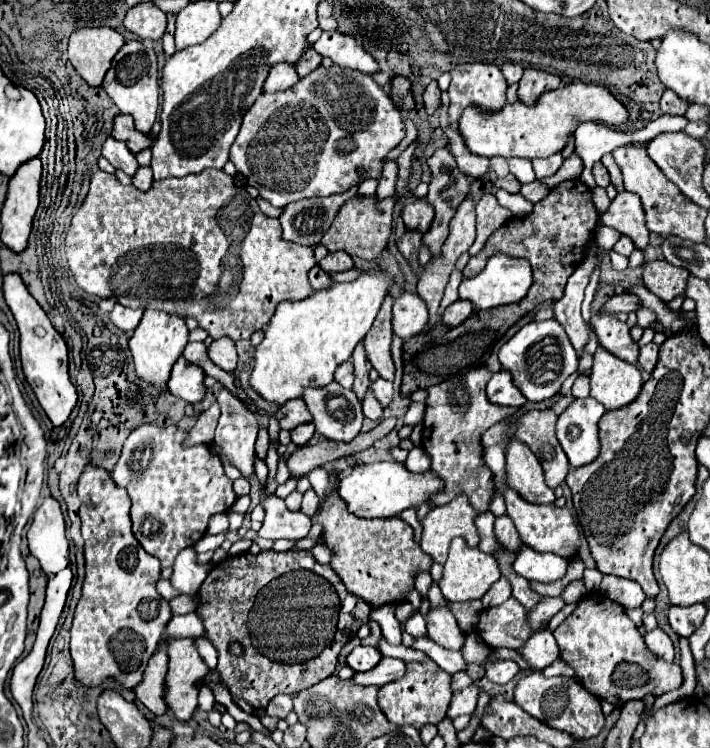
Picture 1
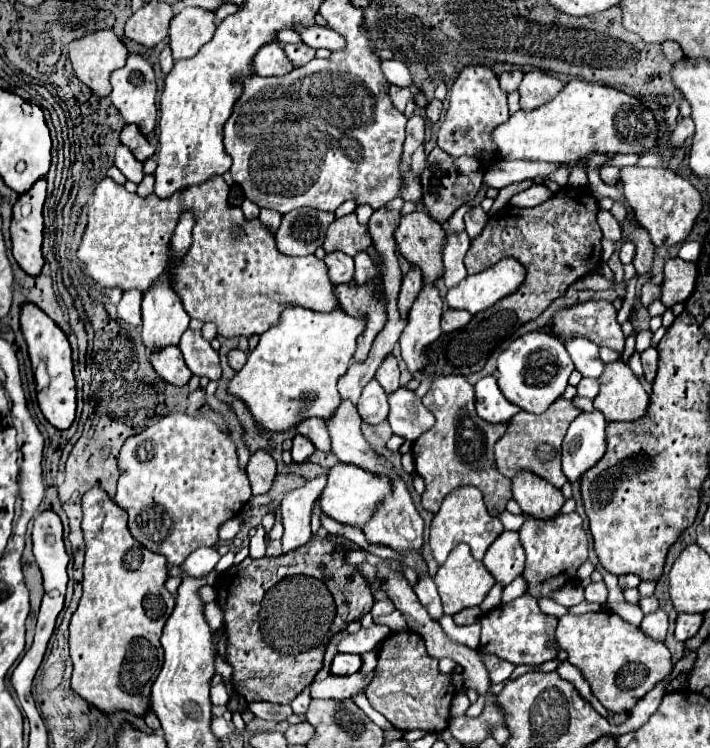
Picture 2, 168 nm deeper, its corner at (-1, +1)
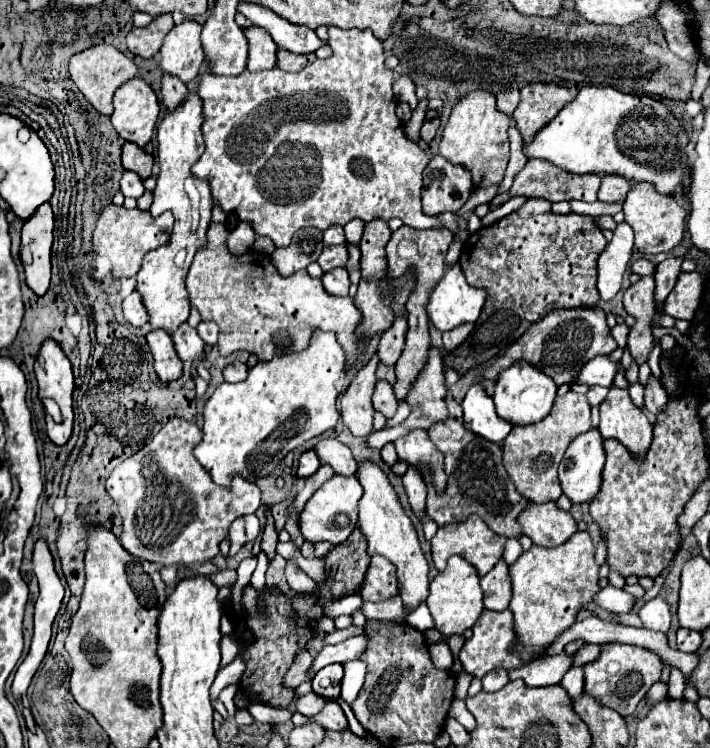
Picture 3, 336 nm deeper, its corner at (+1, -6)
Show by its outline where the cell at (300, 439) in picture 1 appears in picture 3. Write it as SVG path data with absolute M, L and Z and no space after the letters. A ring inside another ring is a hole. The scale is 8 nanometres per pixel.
M305 451L305 453L301 455L301 459L299 459L297 477L307 479L307 477L311 477L311 475L313 475L313 473L315 473L319 467L321 467L321 463L319 463L317 453L315 453L315 451Z

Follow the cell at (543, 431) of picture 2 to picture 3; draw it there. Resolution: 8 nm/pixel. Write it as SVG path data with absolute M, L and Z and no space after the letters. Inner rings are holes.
M565 393L555 399L551 413L527 427L513 427L507 439L503 441L503 465L519 489L519 493L533 501L533 503L545 503L545 501L557 501L561 497L561 485L557 481L557 467L569 447L569 443L591 429L591 405L583 393Z

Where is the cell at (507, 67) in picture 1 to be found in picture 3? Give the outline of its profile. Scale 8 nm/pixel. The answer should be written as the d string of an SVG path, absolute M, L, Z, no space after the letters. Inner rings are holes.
M511 89L511 91L503 91L497 95L497 109L505 115L511 115L515 111L519 103L519 91L517 89Z

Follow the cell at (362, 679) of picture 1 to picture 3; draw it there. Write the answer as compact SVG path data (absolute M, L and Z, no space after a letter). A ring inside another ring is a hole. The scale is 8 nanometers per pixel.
M307 693L295 701L295 711L305 717L315 717L325 703L327 701L323 701L323 697L315 697L315 693Z

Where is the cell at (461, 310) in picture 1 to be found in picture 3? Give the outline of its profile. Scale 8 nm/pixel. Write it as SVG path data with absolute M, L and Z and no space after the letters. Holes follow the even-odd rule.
M467 323L467 325L459 325L459 329L453 329L451 333L443 333L445 351L455 351L467 339L471 329L473 329L473 323Z

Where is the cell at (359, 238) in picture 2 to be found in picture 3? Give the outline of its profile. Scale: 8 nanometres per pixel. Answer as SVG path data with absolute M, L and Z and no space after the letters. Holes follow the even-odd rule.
M345 243L335 245L335 247L325 247L323 253L319 255L317 263L321 265L321 269L325 273L335 269L335 267L345 267L345 263L347 263L347 247L345 247Z

